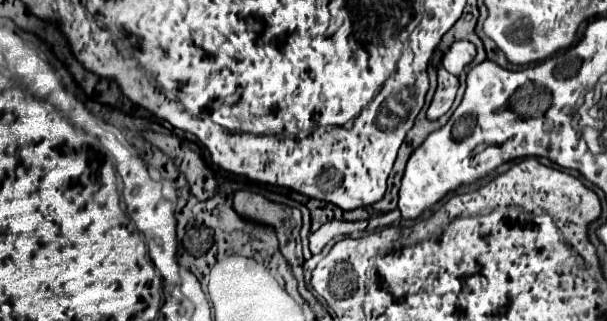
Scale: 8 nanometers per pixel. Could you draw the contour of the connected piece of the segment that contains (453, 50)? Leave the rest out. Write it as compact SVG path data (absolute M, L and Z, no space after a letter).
M454 41L446 51L442 65L448 73L460 75L460 71L474 59L474 55L476 55L476 47L470 41Z

